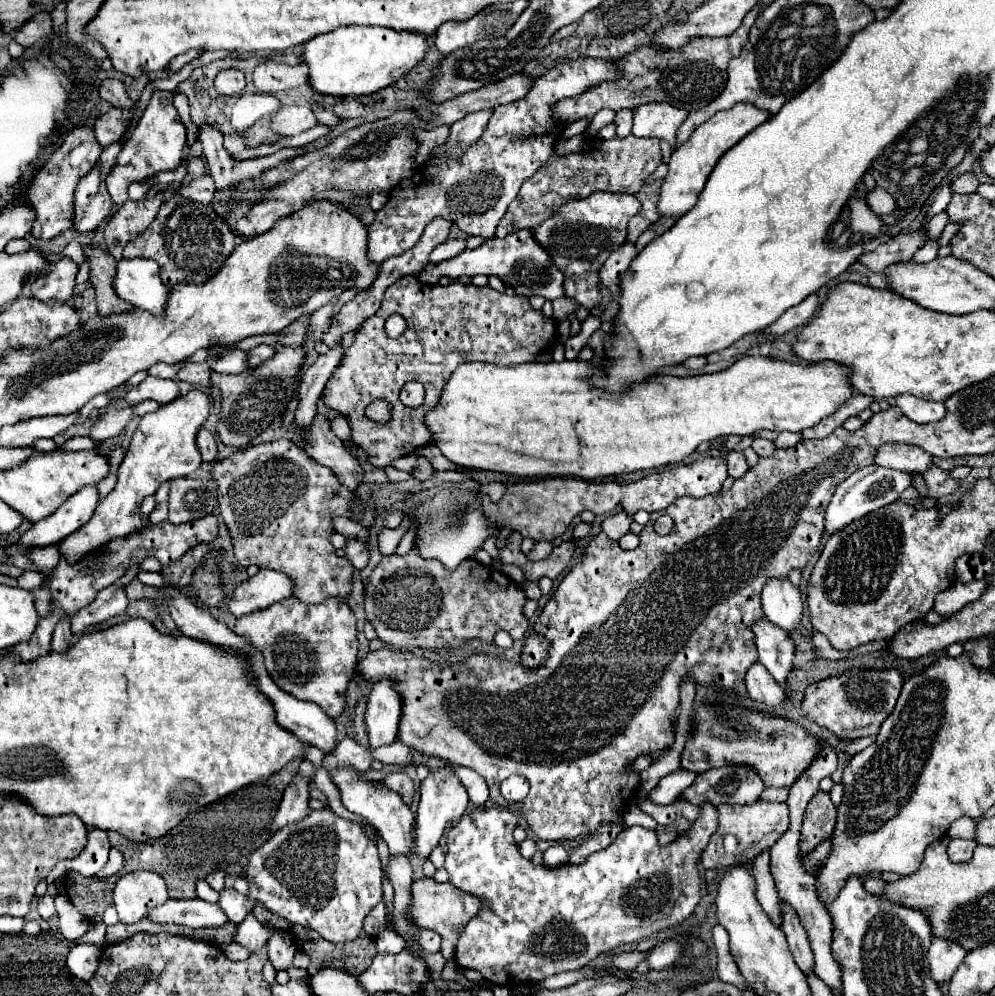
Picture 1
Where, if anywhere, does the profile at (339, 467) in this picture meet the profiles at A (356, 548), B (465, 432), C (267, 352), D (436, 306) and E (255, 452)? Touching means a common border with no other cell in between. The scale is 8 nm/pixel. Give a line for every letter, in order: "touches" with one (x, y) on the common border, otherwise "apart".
A: apart
B: apart
C: apart
D: touches (347, 448)
E: touches (328, 468)

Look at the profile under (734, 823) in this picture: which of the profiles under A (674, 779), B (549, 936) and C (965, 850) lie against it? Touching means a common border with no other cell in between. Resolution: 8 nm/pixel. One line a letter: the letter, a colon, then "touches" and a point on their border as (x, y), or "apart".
A: apart
B: touches (710, 840)
C: apart

